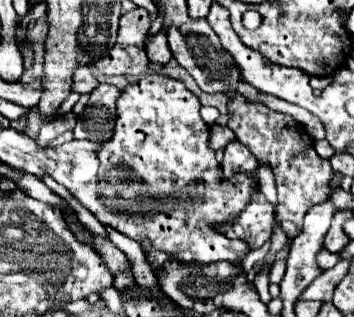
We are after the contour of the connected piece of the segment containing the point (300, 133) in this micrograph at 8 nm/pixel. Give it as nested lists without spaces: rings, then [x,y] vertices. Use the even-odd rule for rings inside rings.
[[[244,97],[232,99],[228,103],[228,111],[232,113],[228,127],[236,133],[236,139],[244,143],[258,159],[266,161],[274,169],[276,187],[278,187],[276,218],[290,219],[298,227],[303,226],[306,211],[328,199],[328,181],[332,175],[330,161],[322,159],[314,151],[314,143],[310,135],[290,115],[276,113],[262,103],[246,103]]]

